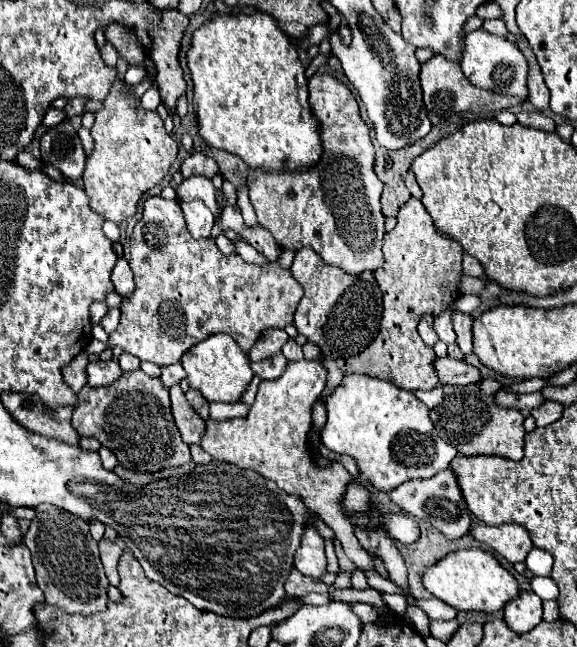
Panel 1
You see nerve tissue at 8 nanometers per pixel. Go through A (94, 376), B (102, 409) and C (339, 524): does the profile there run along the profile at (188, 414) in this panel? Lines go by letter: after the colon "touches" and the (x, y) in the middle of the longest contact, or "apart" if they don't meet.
A: apart
B: touches (174, 421)
C: touches (203, 432)

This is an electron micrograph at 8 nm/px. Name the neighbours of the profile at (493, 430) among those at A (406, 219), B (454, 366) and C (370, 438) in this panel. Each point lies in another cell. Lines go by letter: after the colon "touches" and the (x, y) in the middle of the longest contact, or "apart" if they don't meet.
A: touches (428, 389)
B: touches (459, 385)
C: touches (433, 424)

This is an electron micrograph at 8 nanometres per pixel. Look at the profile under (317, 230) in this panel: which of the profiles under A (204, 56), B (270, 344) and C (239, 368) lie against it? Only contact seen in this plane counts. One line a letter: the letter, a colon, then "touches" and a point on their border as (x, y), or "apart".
A: touches (319, 135)
B: apart
C: apart

